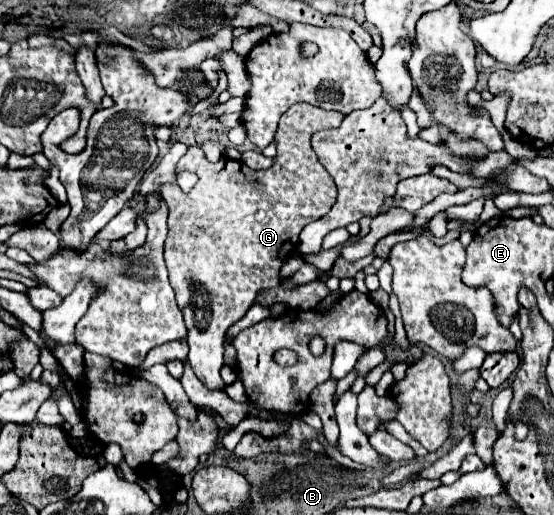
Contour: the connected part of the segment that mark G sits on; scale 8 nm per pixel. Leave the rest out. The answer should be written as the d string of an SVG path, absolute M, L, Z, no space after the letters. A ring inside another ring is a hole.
M296 103L282 115L276 131L278 153L270 169L252 171L244 163L232 159L220 159L218 163L210 163L206 161L200 147L190 147L188 153L180 159L176 173L192 171L200 177L200 181L194 185L190 193L182 193L178 185L164 187L164 199L170 209L168 237L164 245L166 267L170 273L170 285L176 293L176 301L184 313L188 329L188 361L196 377L208 389L222 391L226 387L220 377L220 369L224 365L222 341L228 327L246 315L246 311L254 303L254 297L262 289L272 289L280 283L278 271L284 265L284 261L294 255L298 247L298 235L304 229L304 225L326 215L336 203L334 179L328 175L328 171L320 167L316 153L312 153L310 137L316 131L338 127L340 119L336 111L324 111L324 117L316 117L316 111L320 109L306 103Z

